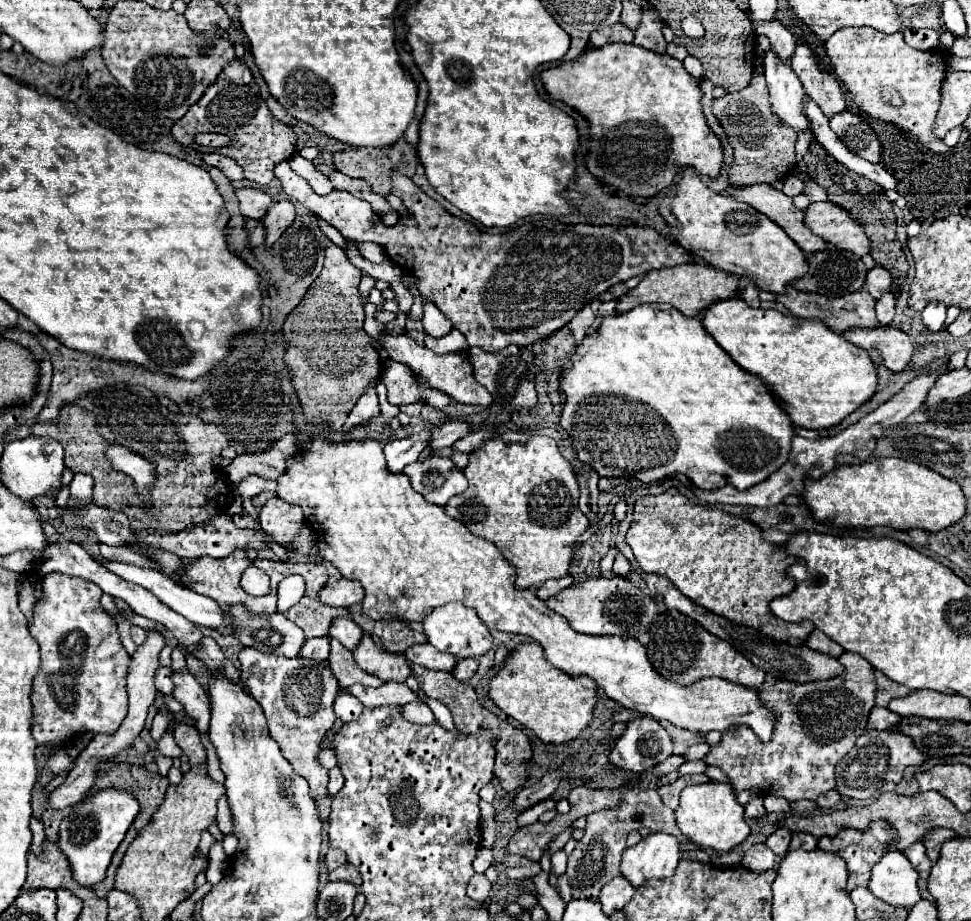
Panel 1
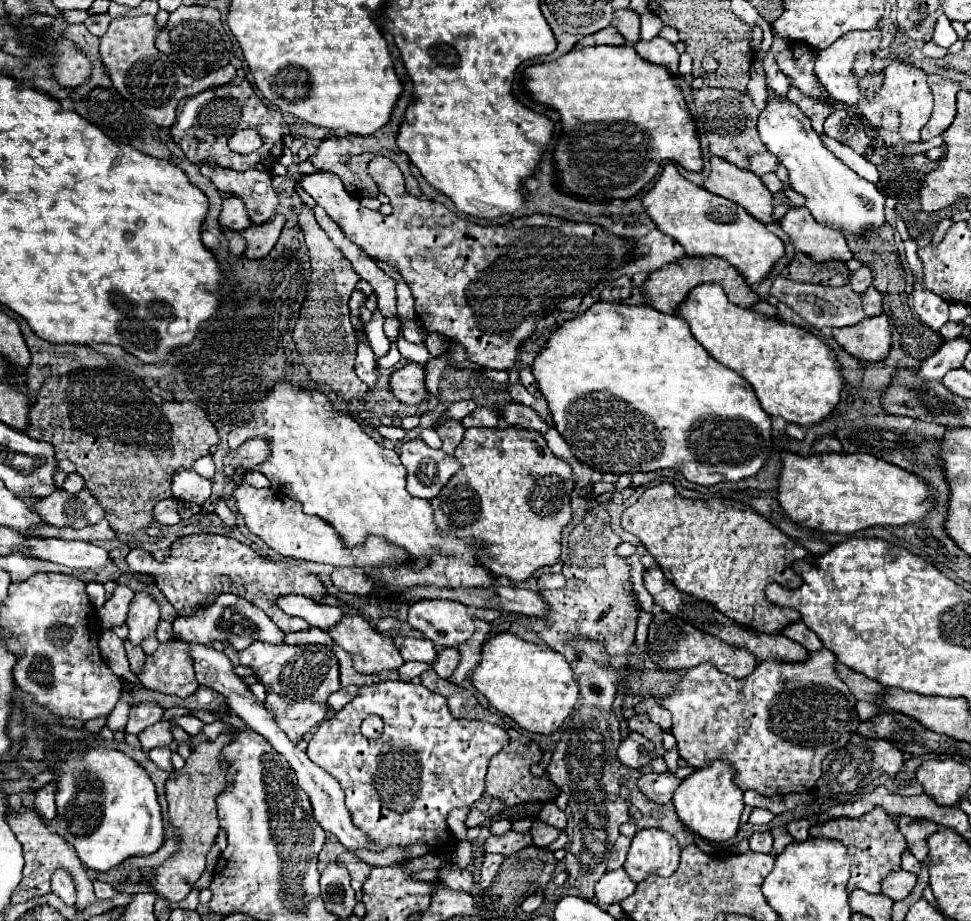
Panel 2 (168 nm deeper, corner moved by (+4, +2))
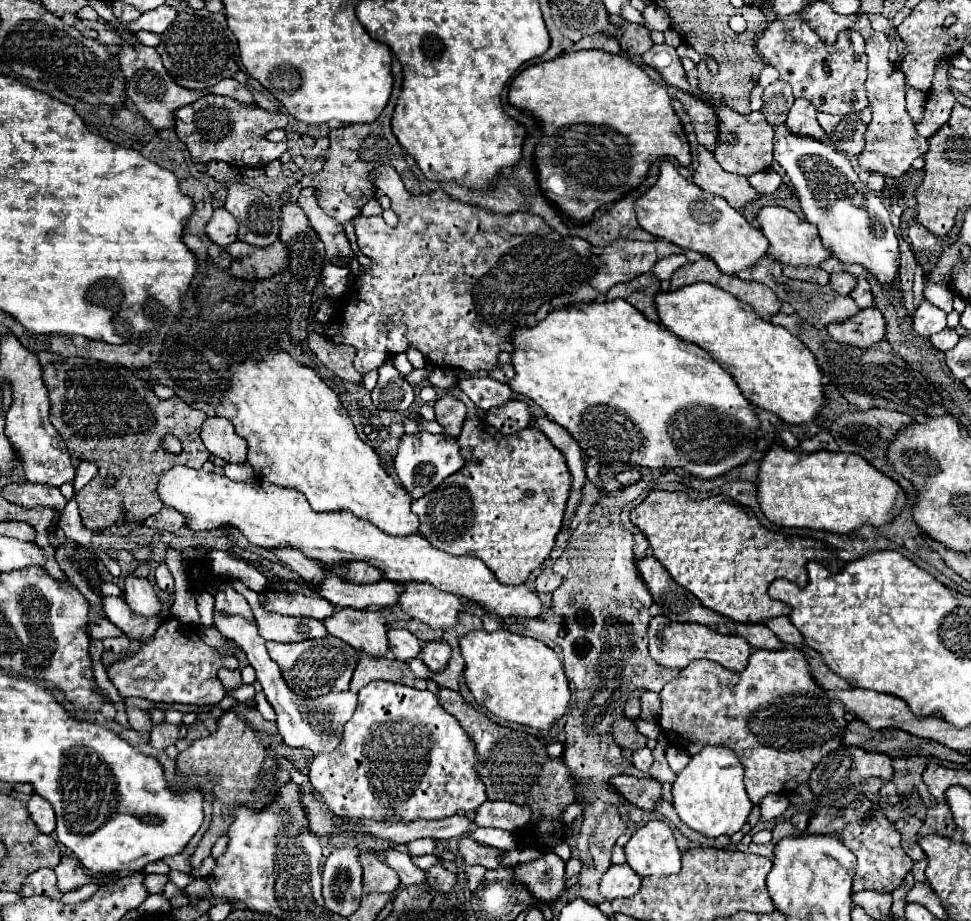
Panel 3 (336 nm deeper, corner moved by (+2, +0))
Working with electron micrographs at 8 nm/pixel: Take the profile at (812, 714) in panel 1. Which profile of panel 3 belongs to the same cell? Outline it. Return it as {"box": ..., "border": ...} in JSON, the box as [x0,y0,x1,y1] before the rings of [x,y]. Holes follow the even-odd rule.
{"box":[659,648,847,804],"border":[[[787,648],[787,650],[779,650],[779,652],[753,650],[747,668],[741,670],[741,672],[731,672],[725,666],[721,666],[717,662],[711,662],[711,660],[705,660],[705,658],[703,660],[693,660],[685,670],[681,670],[673,680],[669,680],[663,686],[663,690],[661,690],[659,696],[661,696],[661,708],[663,708],[661,710],[661,718],[659,718],[659,726],[663,728],[669,744],[675,746],[675,748],[679,748],[679,750],[683,750],[683,752],[687,752],[687,754],[691,754],[691,756],[699,754],[705,746],[725,746],[725,748],[733,750],[737,754],[737,758],[741,760],[741,764],[743,764],[743,770],[745,770],[745,786],[747,786],[747,794],[749,794],[749,798],[751,798],[753,804],[759,804],[761,798],[767,796],[767,794],[791,794],[791,792],[795,792],[801,784],[805,784],[809,780],[811,770],[821,762],[821,758],[841,746],[843,734],[847,730],[847,720],[845,720],[845,714],[847,712],[845,712],[843,702],[829,700],[827,690],[823,690],[815,682],[813,674],[811,674],[811,668],[809,668],[809,660],[807,660],[807,656],[799,648]]]}

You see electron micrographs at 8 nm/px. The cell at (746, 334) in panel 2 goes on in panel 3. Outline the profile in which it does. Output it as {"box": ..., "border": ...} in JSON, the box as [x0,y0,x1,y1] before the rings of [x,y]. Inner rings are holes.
{"box":[659,284,827,424],"border":[[[689,284],[673,292],[659,292],[659,320],[683,340],[689,340],[719,362],[755,406],[777,414],[787,424],[815,422],[827,404],[821,368],[807,346],[783,326],[759,318],[751,306],[713,284]]]}

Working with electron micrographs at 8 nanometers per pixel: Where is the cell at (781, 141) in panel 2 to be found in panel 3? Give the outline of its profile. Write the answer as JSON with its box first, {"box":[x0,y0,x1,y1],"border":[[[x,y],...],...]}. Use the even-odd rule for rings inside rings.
{"box":[773,124,899,284],"border":[[[785,124],[773,126],[773,130],[773,156],[789,176],[801,202],[801,210],[807,220],[819,228],[825,246],[835,258],[847,264],[857,262],[875,274],[881,284],[891,284],[899,268],[899,246],[883,200],[859,180],[843,152],[833,150],[817,138],[793,134]]]}

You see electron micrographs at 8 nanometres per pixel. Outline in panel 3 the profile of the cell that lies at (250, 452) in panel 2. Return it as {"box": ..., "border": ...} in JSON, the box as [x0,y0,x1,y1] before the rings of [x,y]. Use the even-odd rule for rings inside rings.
{"box":[201,418,247,464],"border":[[[207,418],[201,426],[205,448],[225,462],[243,464],[247,460],[247,442],[237,436],[235,426],[225,418]]]}

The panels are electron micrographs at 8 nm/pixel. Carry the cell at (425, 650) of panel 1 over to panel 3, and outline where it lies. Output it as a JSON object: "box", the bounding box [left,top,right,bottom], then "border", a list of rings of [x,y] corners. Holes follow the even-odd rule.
{"box":[387,630,423,662],"border":[[[389,630],[387,638],[389,638],[391,656],[397,660],[407,662],[411,658],[417,658],[419,652],[423,650],[423,642],[415,638],[409,630]]]}

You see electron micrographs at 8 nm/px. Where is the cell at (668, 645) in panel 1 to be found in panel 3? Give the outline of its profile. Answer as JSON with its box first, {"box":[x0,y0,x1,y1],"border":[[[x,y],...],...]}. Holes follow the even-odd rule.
{"box":[649,616,751,672],"border":[[[655,616],[649,622],[649,654],[657,664],[673,670],[683,670],[689,666],[689,662],[697,658],[707,658],[723,664],[729,670],[741,672],[749,662],[751,646],[743,638],[717,634],[701,624],[679,624],[679,622],[671,622],[665,616]]]}

